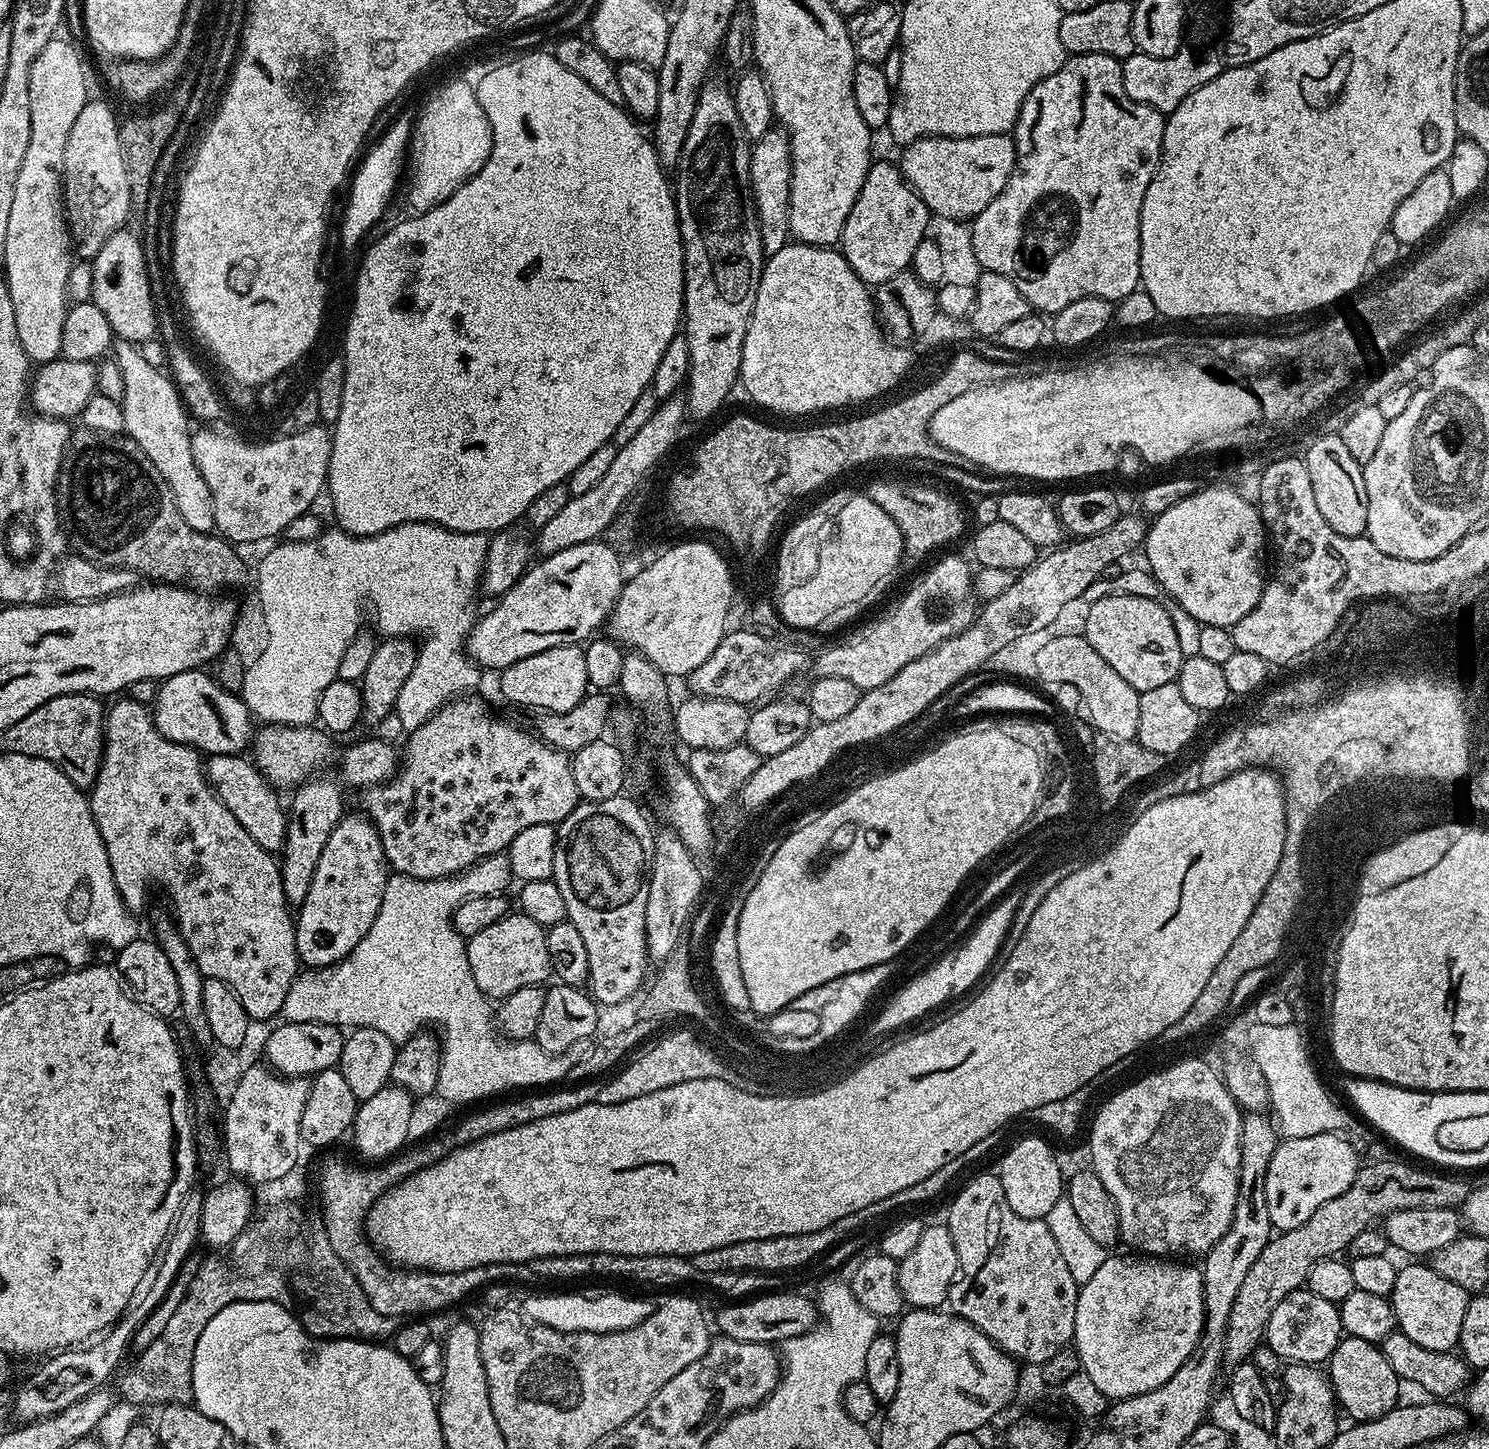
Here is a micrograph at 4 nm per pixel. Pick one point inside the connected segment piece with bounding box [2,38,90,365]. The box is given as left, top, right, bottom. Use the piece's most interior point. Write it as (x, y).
(37, 265)

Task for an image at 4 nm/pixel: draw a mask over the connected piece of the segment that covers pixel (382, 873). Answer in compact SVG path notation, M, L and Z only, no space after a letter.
M363 814L342 817L322 849L310 890L294 916L299 963L319 970L331 968L346 959L354 946L362 942L366 930L370 930L378 906L382 906L382 894L389 875L382 842L372 821Z

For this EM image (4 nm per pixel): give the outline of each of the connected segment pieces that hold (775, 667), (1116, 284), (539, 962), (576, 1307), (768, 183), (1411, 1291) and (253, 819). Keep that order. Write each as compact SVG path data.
M729 631L722 642L718 642L718 650L714 650L714 654L710 654L710 658L687 677L686 684L697 696L755 705L763 698L771 697L771 692L782 687L800 668L799 654L788 648L779 648L778 644L750 631Z
M1106 54L1069 55L1057 72L1050 74L1042 82L1026 94L1022 102L1022 110L1016 119L1014 139L1016 141L1016 168L1010 174L1002 194L982 210L970 227L973 238L974 254L977 255L981 269L994 274L1002 274L1002 278L1010 278L1018 290L1028 300L1029 305L1037 313L1055 314L1070 306L1070 302L1078 302L1078 298L1097 296L1103 300L1118 302L1126 298L1126 294L1137 291L1140 282L1140 211L1146 198L1146 190L1154 178L1156 169L1160 167L1160 151L1164 149L1165 113L1154 110L1142 102L1134 102L1130 94L1126 94L1126 86L1122 86L1121 61Z
M522 914L503 916L494 922L494 926L478 930L478 934L466 940L470 974L474 974L474 982L489 998L509 996L514 994L514 990L522 990L522 986L543 985L552 970L550 954L546 950L547 937L548 933L542 925Z
M614 1292L600 1294L592 1298L582 1294L554 1294L552 1296L530 1296L520 1306L529 1320L563 1332L612 1333L632 1329L640 1325L653 1313L655 1301L634 1296L624 1296Z
M774 126L762 138L752 144L750 158L750 182L752 183L752 203L756 206L756 217L760 223L762 246L765 257L778 254L790 243L788 231L788 211L790 210L790 174L792 173L792 155L788 145L788 134Z
M1408 1262L1401 1267L1394 1278L1394 1290L1391 1297L1396 1327L1410 1342L1418 1342L1418 1346L1426 1346L1426 1350L1439 1352L1453 1351L1460 1343L1462 1334L1462 1317L1466 1314L1466 1306L1470 1293L1462 1290L1450 1278L1442 1278L1433 1268L1424 1262Z
M240 754L208 756L204 760L204 774L212 789L226 806L226 810L230 810L230 814L238 818L246 834L250 834L250 838L254 838L254 842L258 842L262 850L273 854L279 853L283 849L288 826L285 801L284 804L280 801L281 793L269 784L264 773L256 767L255 763L251 759L243 760L244 758Z

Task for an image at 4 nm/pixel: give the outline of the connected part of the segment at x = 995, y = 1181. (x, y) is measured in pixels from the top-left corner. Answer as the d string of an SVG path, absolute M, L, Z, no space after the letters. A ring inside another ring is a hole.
M984 1172L981 1176L976 1176L956 1197L952 1200L952 1205L948 1208L946 1223L950 1230L950 1238L954 1240L954 1250L958 1250L958 1270L954 1282L948 1291L947 1307L952 1315L961 1316L966 1322L970 1322L1001 1348L1003 1352L1015 1358L1017 1361L1025 1360L1028 1364L1041 1366L1050 1363L1051 1359L1060 1352L1065 1351L1073 1343L1075 1307L1078 1306L1078 1296L1081 1285L1074 1282L1074 1274L1070 1274L1070 1269L1066 1267L1066 1262L1062 1259L1062 1250L1058 1250L1058 1242L1054 1242L1054 1234L1050 1234L1050 1226L1047 1219L1035 1220L1034 1218L1018 1218L1014 1210L1010 1210L1010 1202L1006 1202L1006 1194L1002 1194L1002 1182L999 1175Z

